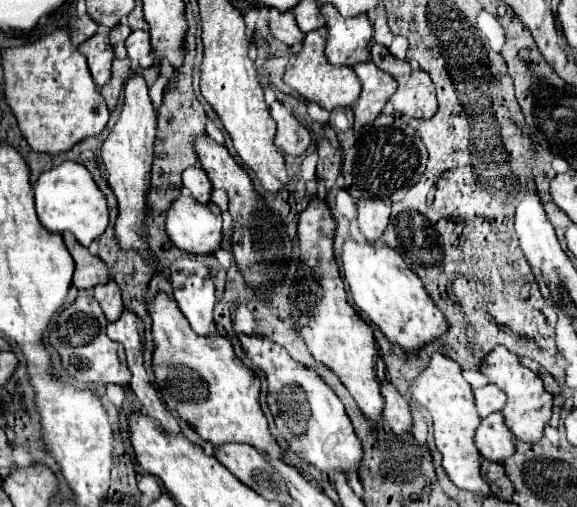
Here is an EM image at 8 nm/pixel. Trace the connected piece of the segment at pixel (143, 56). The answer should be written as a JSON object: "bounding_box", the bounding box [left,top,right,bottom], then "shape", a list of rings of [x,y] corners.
{"bounding_box":[125,29,155,67],"shape":[[[141,29],[131,31],[131,35],[125,41],[125,47],[127,47],[127,57],[139,67],[155,65],[155,61],[151,59],[151,41],[147,31],[141,31]]]}

